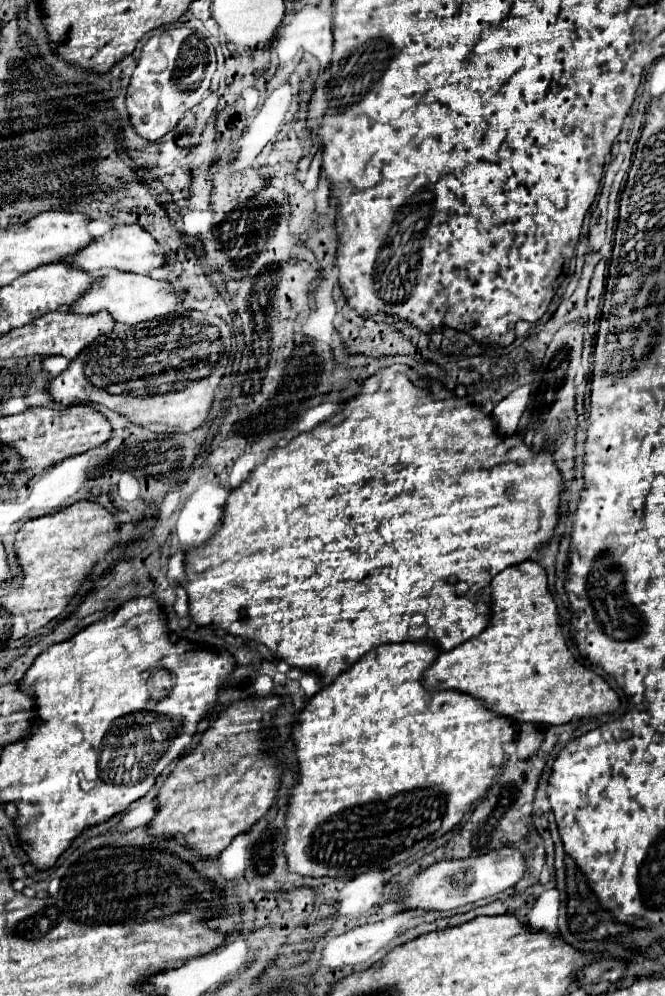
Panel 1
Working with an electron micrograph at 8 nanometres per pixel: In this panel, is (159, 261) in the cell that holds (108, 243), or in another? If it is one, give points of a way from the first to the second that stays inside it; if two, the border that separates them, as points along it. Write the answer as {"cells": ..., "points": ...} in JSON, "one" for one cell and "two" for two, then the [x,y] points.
{"cells":"one","points":[[134,253]]}

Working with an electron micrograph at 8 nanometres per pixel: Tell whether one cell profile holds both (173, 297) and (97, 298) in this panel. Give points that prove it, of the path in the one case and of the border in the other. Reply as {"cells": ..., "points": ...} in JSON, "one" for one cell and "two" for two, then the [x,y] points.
{"cells":"one","points":[[135,295]]}

